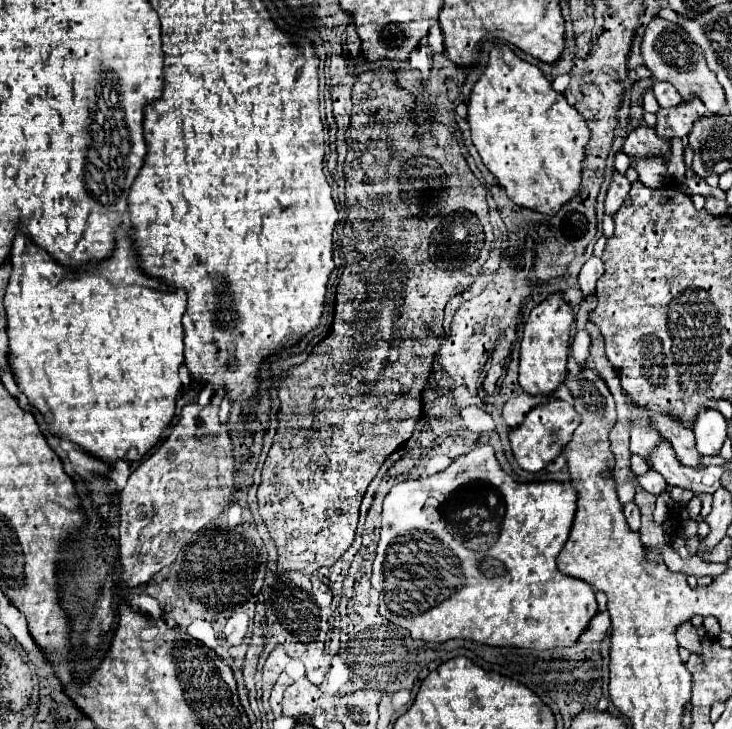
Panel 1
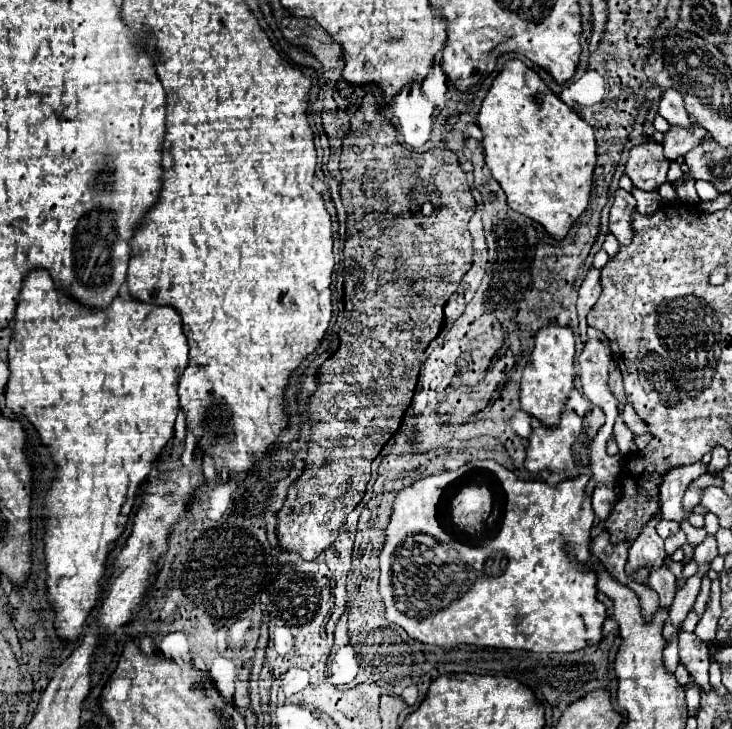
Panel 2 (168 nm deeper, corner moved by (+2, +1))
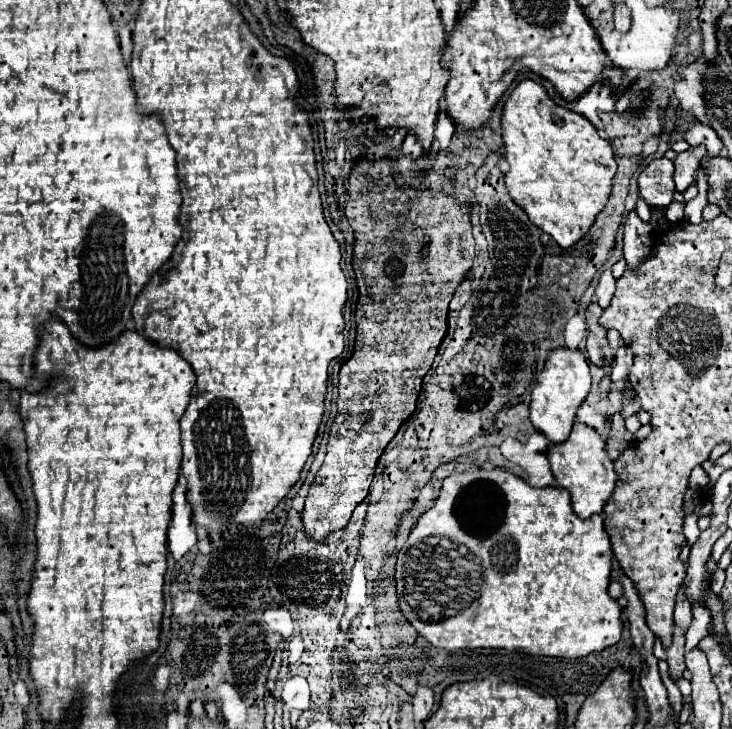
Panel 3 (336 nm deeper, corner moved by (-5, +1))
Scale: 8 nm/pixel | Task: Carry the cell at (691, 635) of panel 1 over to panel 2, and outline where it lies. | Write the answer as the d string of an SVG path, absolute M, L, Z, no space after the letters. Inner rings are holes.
M680 632L678 646L680 646L680 662L694 676L696 684L702 690L708 690L710 688L710 682L708 682L708 668L710 668L708 644L702 642L692 632Z

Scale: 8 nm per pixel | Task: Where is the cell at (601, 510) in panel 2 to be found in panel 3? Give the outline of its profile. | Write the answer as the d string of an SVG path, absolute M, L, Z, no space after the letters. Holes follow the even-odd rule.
M575 424L571 436L561 442L553 444L547 452L551 462L551 472L557 478L561 488L567 488L571 494L571 506L579 518L589 518L593 514L601 514L603 506L611 498L611 492L617 482L617 474L613 470L613 460L605 450L603 438L585 424Z

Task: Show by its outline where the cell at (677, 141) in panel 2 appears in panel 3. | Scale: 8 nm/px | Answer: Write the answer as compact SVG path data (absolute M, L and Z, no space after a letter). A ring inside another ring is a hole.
M689 148L675 158L675 190L685 192L695 182L695 172L707 152L703 148Z

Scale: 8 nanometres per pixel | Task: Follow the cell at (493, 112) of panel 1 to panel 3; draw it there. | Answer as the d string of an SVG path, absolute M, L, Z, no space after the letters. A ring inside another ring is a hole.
M523 80L517 84L503 108L503 142L505 142L505 160L509 162L509 172L505 174L507 190L517 206L521 206L529 220L549 234L561 248L577 244L593 226L597 214L605 208L613 176L617 172L617 162L613 148L603 140L597 128L583 116L573 110L563 110L557 106L545 88L533 80Z

